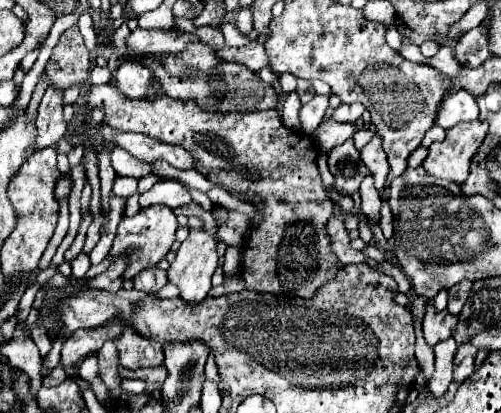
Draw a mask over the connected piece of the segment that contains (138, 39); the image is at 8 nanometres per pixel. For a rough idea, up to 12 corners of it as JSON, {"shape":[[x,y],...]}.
{"shape":[[135,29],[129,51],[159,55],[183,53],[201,43],[193,33]]}

